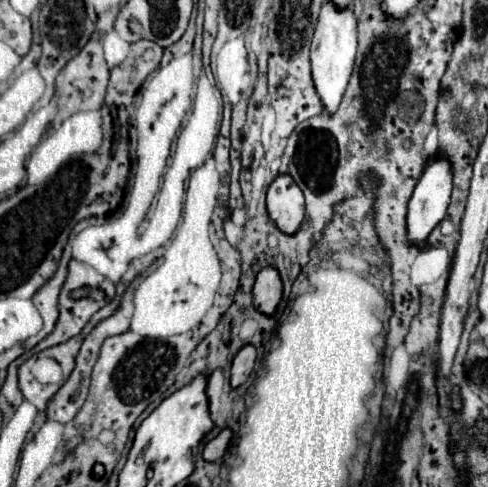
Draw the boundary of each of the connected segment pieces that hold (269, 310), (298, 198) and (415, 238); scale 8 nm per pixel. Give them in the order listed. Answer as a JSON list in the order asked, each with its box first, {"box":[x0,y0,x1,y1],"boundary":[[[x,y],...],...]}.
[{"box":[253,266,283,316],"boundary":[[[269,266],[263,268],[257,274],[255,286],[253,286],[253,298],[255,298],[255,308],[267,316],[271,316],[277,310],[277,304],[283,294],[283,284],[277,268]]]},{"box":[267,174,305,232],"boundary":[[[279,174],[271,182],[267,190],[267,212],[281,232],[297,232],[305,214],[305,202],[301,188],[289,174]]]},{"box":[407,154,453,244],"boundary":[[[437,154],[429,162],[429,168],[425,168],[409,200],[407,232],[411,244],[423,244],[431,230],[443,220],[449,206],[451,186],[453,172],[449,168],[449,160]]]}]

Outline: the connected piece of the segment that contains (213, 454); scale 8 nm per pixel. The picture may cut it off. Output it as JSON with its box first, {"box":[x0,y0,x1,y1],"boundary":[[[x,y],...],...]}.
{"box":[203,428,231,462],"boundary":[[[229,428],[221,430],[219,436],[215,436],[213,440],[207,442],[207,446],[205,446],[205,450],[203,450],[203,458],[205,458],[207,462],[221,460],[223,454],[225,454],[225,450],[227,450],[227,446],[229,446],[229,440],[231,440],[231,430],[229,430]]]}

